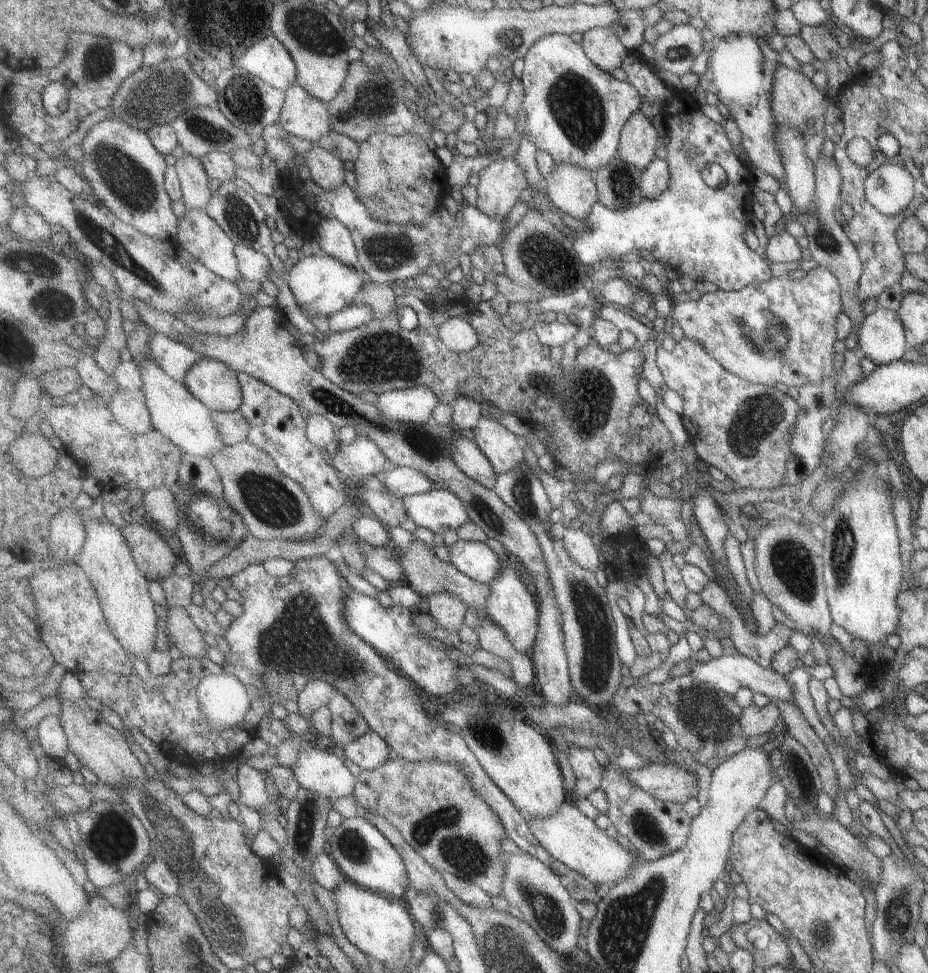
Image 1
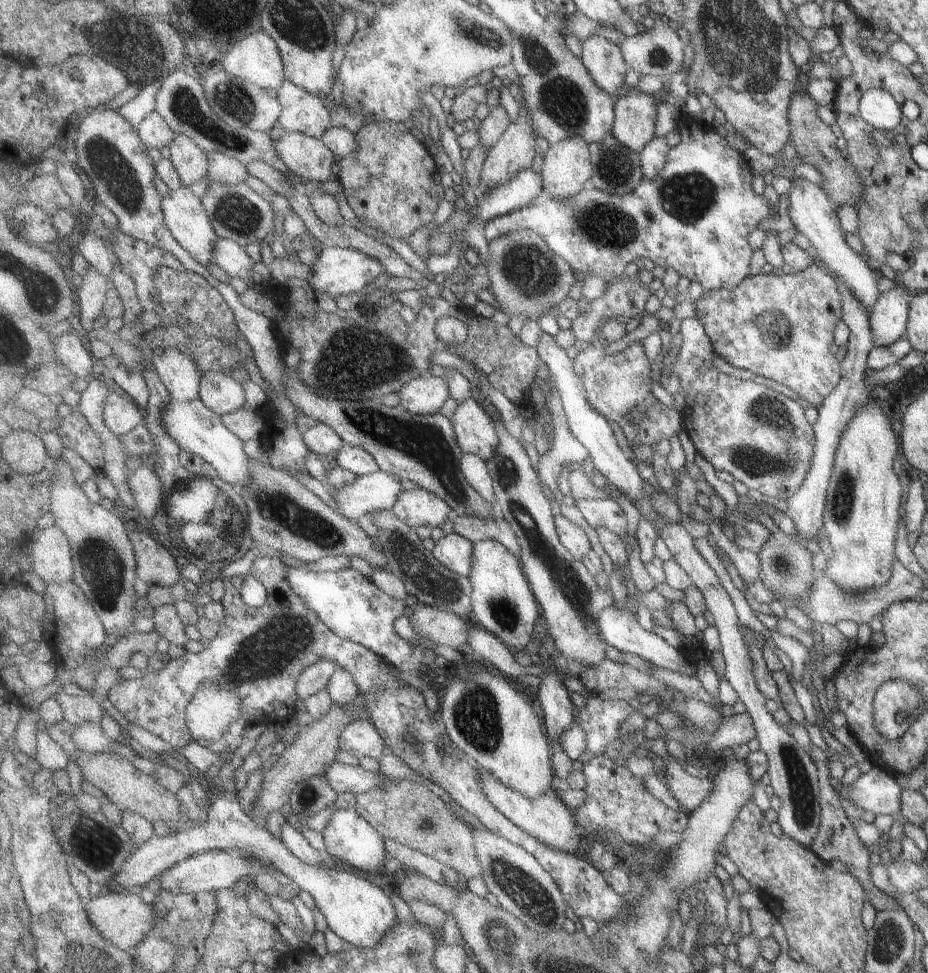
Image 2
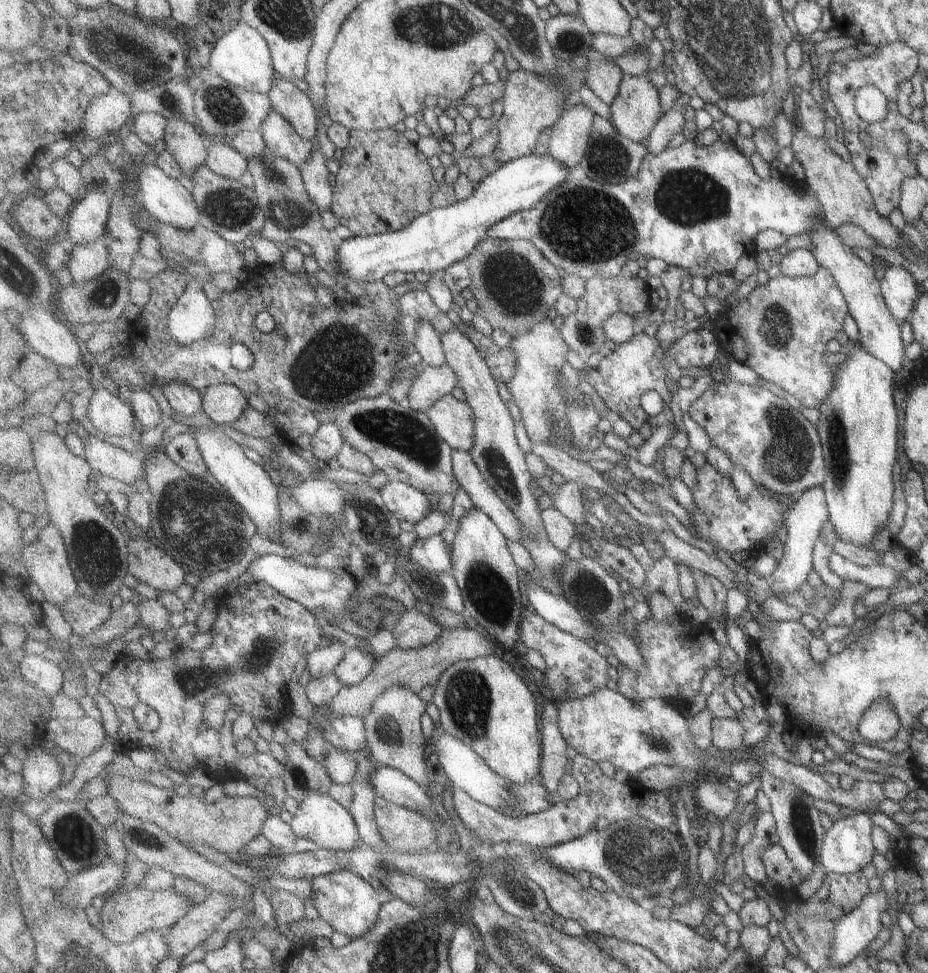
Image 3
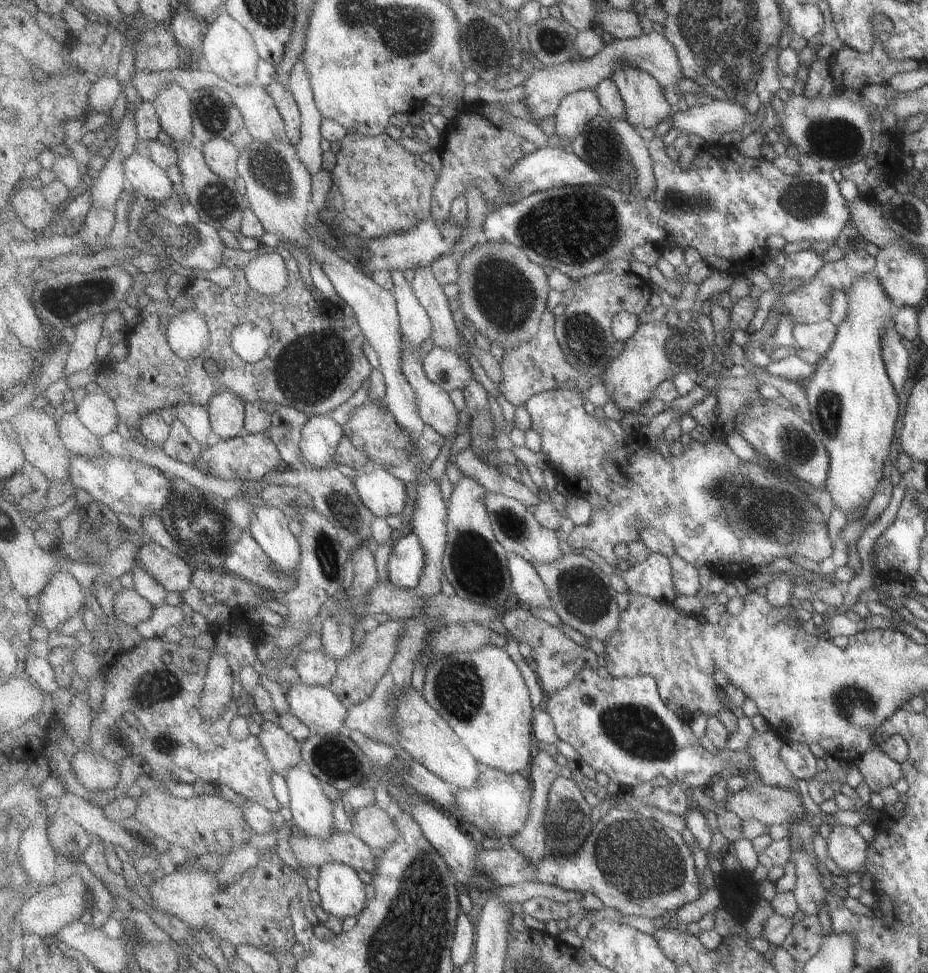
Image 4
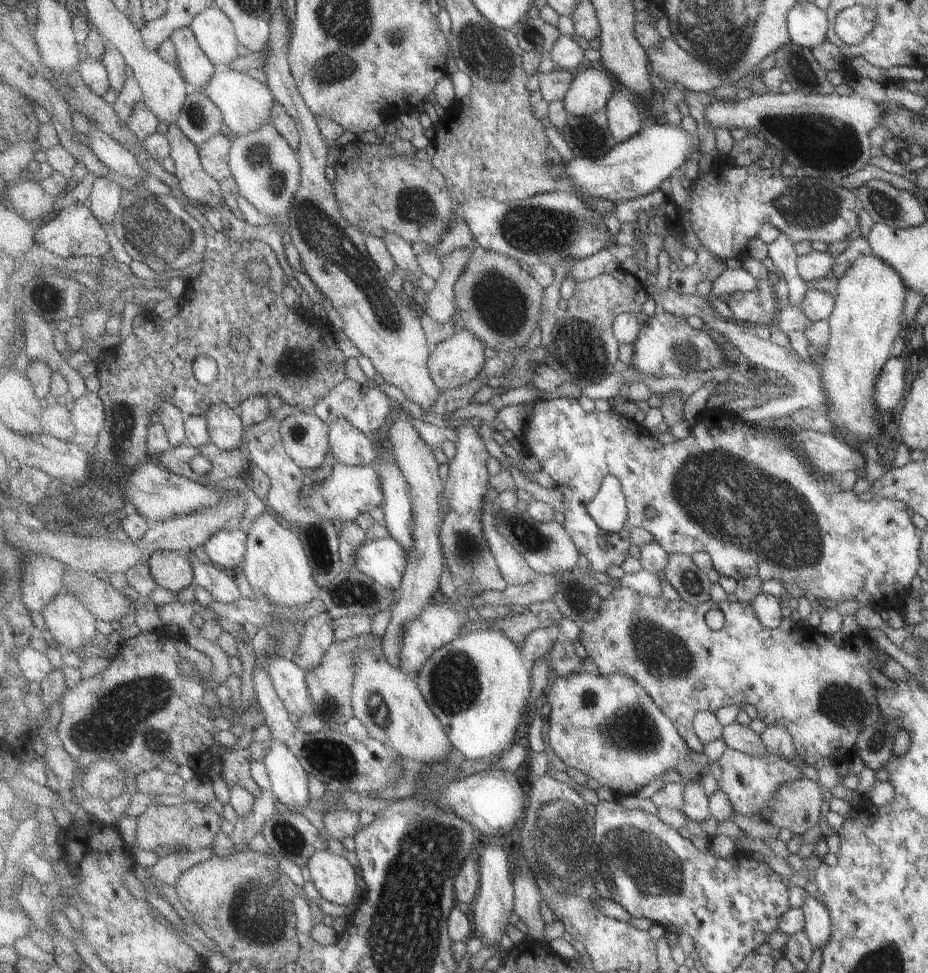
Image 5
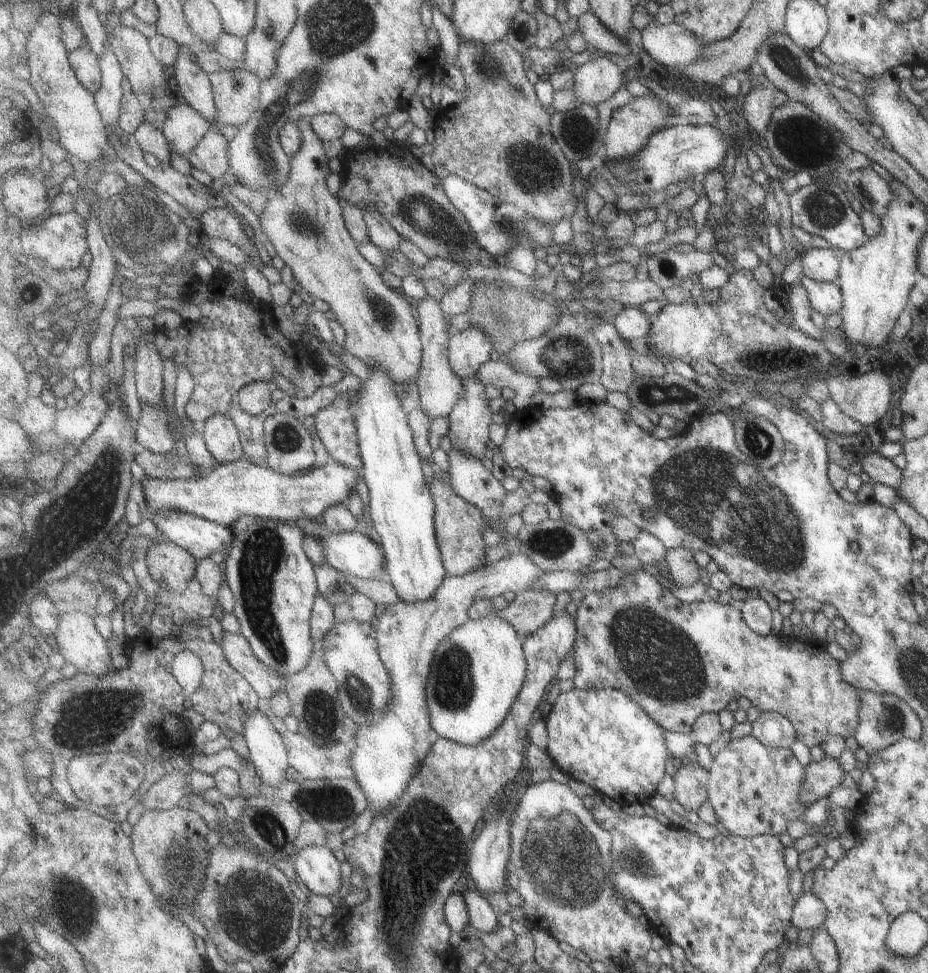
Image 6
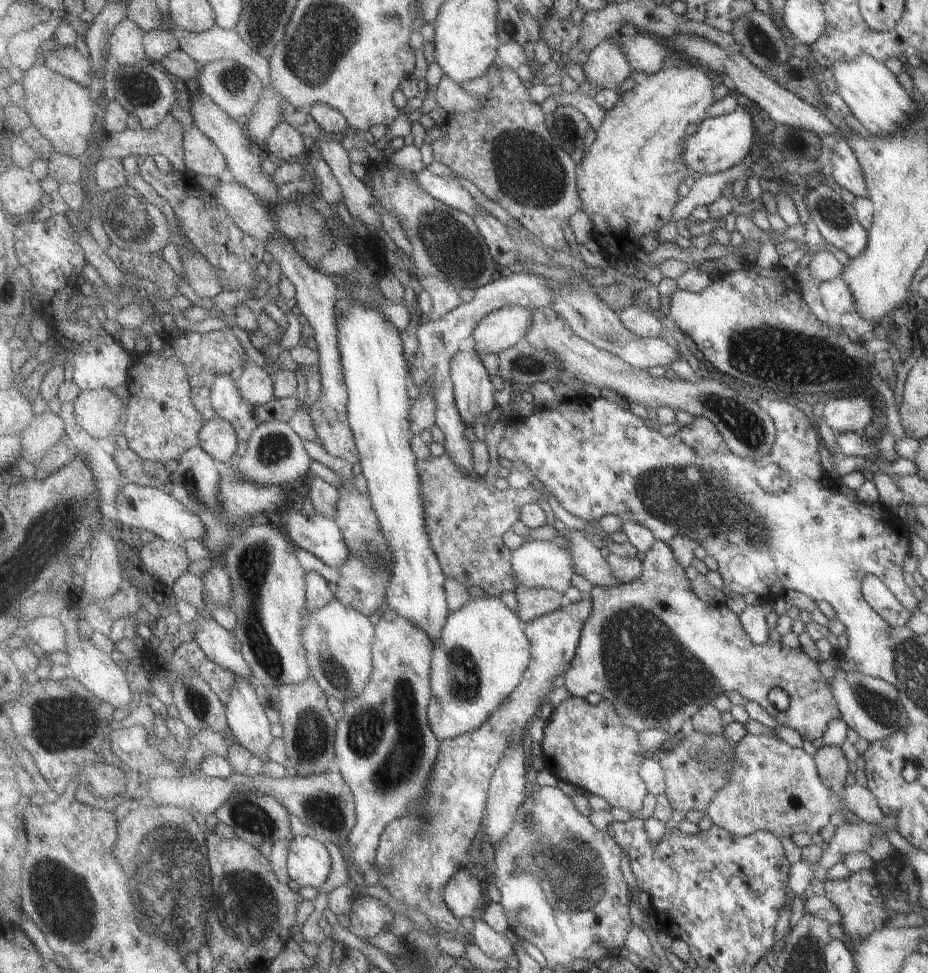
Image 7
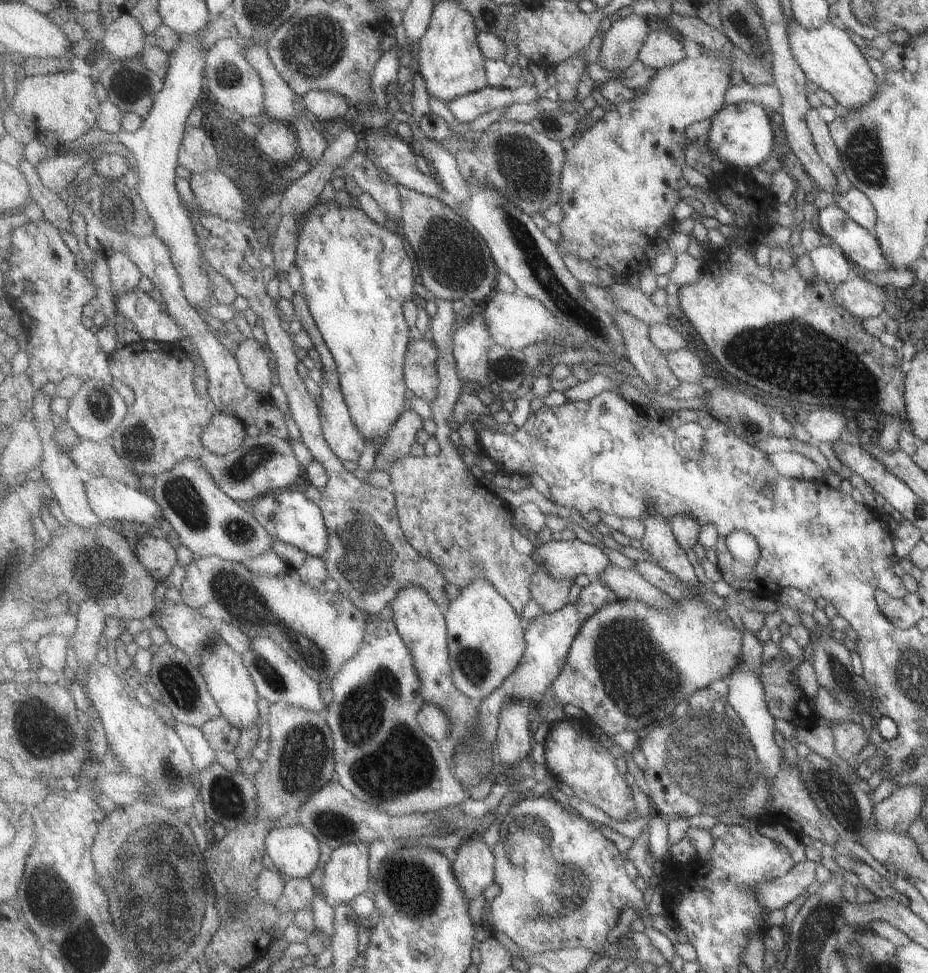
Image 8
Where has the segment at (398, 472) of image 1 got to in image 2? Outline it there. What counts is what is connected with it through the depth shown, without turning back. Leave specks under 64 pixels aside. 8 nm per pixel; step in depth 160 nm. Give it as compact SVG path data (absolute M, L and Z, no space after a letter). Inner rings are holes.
M380 469L369 475L357 475L355 482L337 486L335 491L330 495L337 512L355 522L375 509L393 509L403 484L400 478Z

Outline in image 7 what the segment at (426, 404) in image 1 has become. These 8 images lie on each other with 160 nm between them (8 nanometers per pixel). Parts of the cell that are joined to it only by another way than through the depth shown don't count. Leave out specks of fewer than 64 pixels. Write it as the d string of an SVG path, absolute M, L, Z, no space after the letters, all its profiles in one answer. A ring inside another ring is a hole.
M505 305L491 311L479 321L469 344L480 354L499 354L515 344L528 333L532 323L532 309L519 305Z

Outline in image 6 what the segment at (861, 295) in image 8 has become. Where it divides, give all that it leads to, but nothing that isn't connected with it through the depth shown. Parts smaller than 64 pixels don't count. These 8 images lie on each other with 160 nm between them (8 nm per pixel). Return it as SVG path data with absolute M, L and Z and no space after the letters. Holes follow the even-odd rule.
M805 277L804 285L807 287L811 308L824 317L839 314L843 296L837 282L816 281Z

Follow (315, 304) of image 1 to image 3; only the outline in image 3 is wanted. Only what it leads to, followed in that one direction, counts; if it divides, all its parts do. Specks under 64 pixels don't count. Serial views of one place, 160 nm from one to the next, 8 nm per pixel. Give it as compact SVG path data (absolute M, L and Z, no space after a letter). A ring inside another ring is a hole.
M551 155L519 157L501 165L476 186L469 198L448 207L437 207L415 219L400 231L376 235L359 235L338 245L338 270L341 276L356 282L382 281L395 270L411 274L446 269L475 250L495 223L519 211L533 208L556 186L567 180L569 169Z

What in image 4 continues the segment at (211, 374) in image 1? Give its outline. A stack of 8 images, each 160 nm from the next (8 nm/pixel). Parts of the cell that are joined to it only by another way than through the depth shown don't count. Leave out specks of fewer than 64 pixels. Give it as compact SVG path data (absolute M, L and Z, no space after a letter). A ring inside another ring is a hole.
M220 392L209 399L207 404L210 423L215 439L232 439L244 434L246 403L234 392Z

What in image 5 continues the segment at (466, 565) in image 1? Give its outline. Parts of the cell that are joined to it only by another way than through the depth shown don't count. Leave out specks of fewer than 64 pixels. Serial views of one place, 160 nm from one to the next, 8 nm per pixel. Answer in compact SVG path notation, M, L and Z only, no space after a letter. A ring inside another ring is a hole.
M393 537L367 539L356 553L357 570L384 587L399 591L408 570L408 550Z

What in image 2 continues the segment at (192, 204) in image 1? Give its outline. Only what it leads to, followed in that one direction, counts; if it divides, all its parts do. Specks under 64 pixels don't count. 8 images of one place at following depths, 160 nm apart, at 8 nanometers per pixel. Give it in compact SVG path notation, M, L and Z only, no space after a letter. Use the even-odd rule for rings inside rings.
M177 132L176 138L169 146L170 159L173 161L180 179L185 187L199 182L208 176L208 154L188 136Z

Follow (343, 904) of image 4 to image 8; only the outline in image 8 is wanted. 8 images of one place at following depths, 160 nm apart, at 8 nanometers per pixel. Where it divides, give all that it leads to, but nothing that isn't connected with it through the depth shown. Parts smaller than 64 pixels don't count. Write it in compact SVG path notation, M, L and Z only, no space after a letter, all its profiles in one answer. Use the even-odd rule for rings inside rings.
M303 825L273 828L266 836L269 865L287 878L304 879L311 876L321 858L319 839Z

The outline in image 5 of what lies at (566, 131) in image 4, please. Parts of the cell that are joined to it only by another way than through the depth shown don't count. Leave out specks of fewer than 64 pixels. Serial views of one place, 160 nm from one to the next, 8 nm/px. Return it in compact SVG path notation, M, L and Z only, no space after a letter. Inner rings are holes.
M599 64L585 65L577 71L576 80L568 90L568 94L564 96L563 102L569 115L584 117L605 109L608 100L615 92L614 90L613 75L609 71Z

